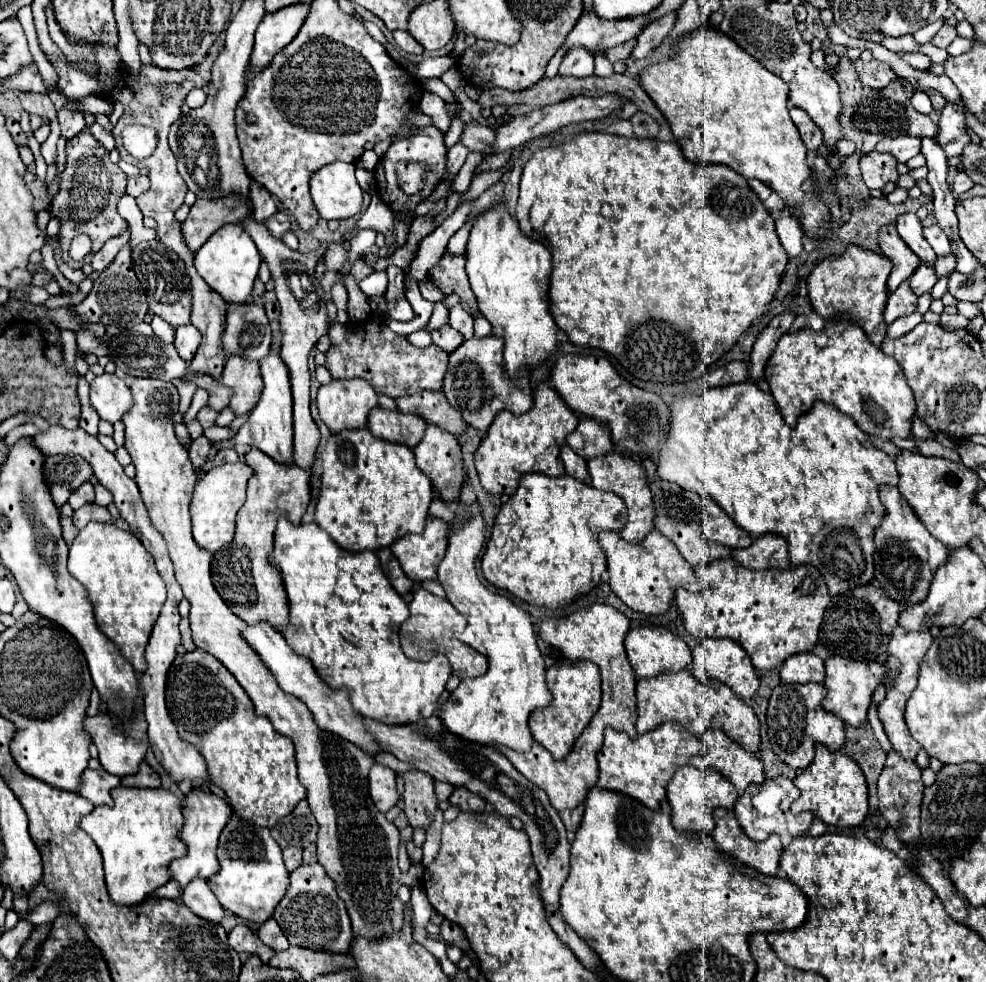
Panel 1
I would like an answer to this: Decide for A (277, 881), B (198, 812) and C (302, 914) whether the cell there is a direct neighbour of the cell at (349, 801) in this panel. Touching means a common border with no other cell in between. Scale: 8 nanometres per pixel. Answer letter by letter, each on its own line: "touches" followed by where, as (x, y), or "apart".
A: apart
B: apart
C: touches (338, 897)

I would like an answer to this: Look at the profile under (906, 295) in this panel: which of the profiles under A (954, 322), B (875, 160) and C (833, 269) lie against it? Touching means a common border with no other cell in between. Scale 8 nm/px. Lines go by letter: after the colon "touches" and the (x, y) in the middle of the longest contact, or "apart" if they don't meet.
A: apart
B: apart
C: touches (884, 310)

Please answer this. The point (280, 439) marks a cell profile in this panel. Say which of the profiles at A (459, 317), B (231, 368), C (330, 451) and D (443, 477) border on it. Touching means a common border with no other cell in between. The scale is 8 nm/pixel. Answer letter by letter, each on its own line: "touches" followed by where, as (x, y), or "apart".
A: apart
B: touches (263, 385)
C: apart
D: apart

